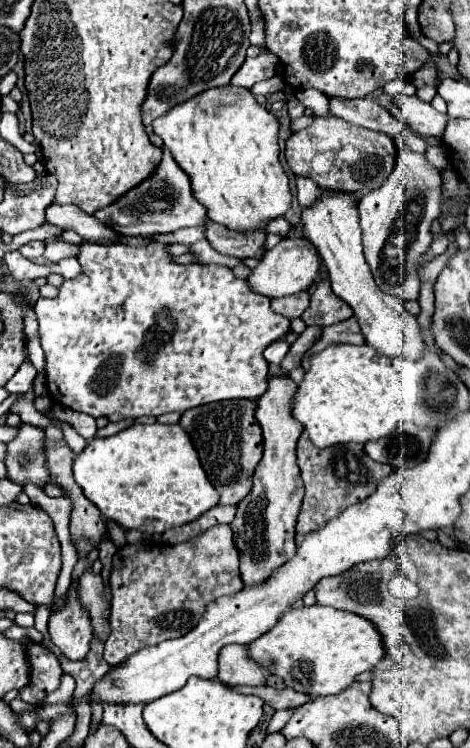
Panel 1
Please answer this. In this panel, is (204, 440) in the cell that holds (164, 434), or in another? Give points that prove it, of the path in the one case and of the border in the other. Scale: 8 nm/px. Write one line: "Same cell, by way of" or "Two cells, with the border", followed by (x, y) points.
Two cells, with the border (179, 423), (181, 428), (184, 428), (185, 432), (188, 432), (192, 438), (200, 458), (200, 463), (204, 467), (210, 483), (219, 493), (218, 504)

